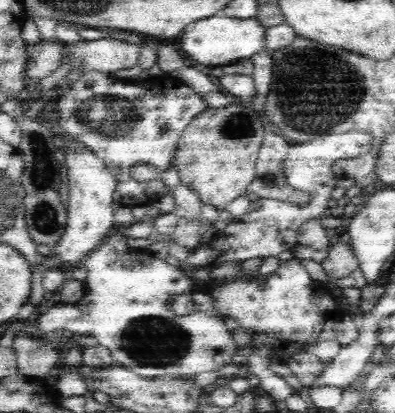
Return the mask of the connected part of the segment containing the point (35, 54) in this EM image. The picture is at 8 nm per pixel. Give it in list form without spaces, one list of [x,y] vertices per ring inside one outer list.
[[[42,41],[39,46],[27,46],[29,60],[26,64],[27,79],[41,79],[50,75],[60,63],[61,42]]]

